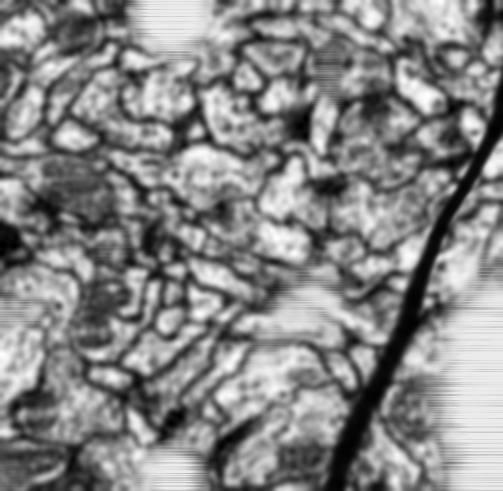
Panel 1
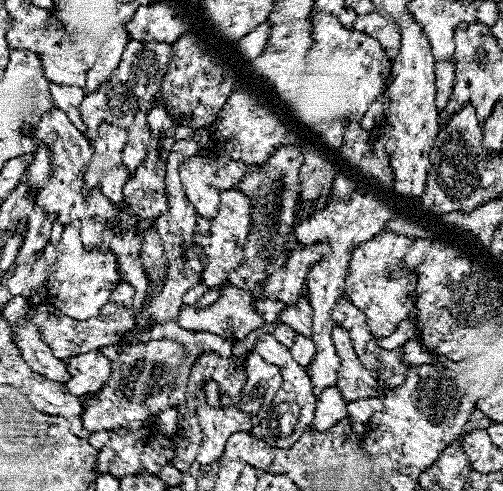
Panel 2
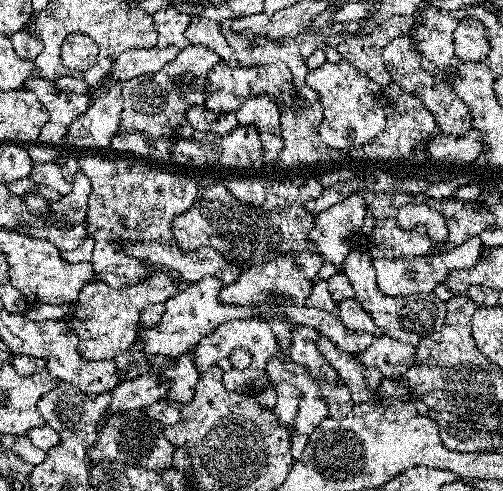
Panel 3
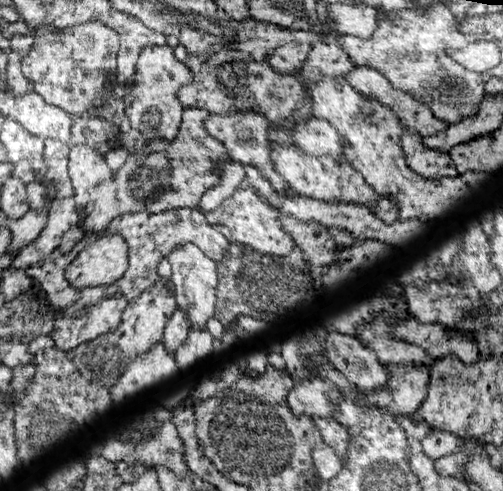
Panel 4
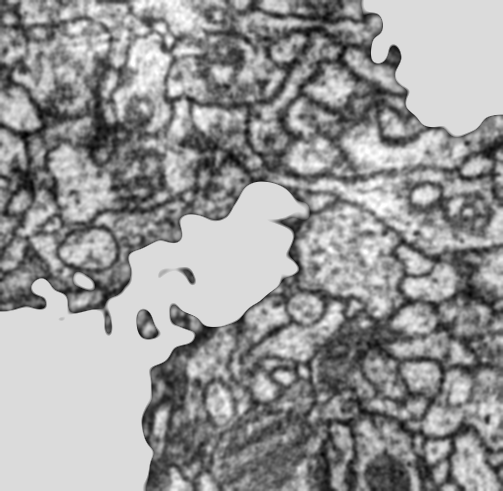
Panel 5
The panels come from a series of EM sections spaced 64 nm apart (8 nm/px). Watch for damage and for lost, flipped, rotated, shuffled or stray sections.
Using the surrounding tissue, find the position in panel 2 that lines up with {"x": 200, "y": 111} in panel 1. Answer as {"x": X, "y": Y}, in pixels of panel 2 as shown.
{"x": 113, "y": 243}

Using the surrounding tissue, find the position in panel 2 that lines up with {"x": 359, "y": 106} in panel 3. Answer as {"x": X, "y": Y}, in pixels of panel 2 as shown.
{"x": 75, "y": 290}

